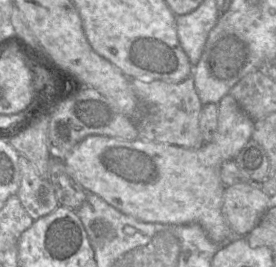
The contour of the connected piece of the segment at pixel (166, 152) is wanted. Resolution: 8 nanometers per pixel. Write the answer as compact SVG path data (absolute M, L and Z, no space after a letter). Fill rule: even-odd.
M228 94L221 98L217 106L214 138L197 149L142 139L124 141L91 135L66 156L63 161L66 172L87 193L97 195L122 214L139 222L197 224L212 242L225 244L238 236L233 236L221 212L225 186L220 179L220 167L223 162L233 160L249 141L254 121Z

